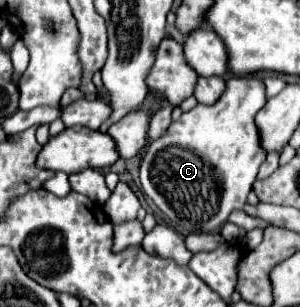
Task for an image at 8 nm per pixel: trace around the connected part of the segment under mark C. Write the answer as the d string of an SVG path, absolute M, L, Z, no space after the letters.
M228 78L226 92L216 104L198 104L190 112L184 112L180 120L170 124L168 132L162 138L152 142L140 166L142 190L176 228L180 228L182 232L216 232L226 224L232 210L244 208L258 168L266 160L266 152L260 146L258 130L254 124L254 116L264 104L266 94L260 78Z

